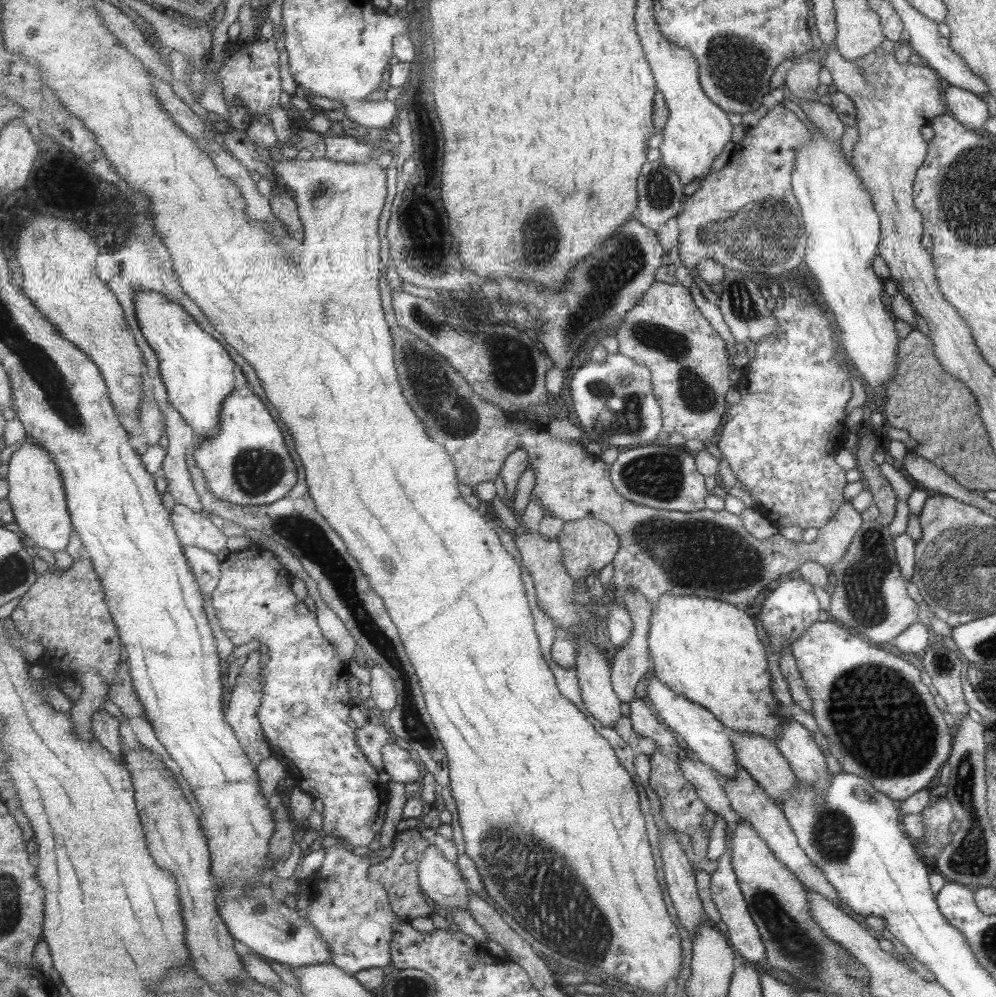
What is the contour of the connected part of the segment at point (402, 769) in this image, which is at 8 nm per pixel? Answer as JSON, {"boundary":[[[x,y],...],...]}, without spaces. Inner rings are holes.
{"boundary":[[[393,744],[382,752],[383,770],[395,782],[420,782],[425,769],[422,763],[417,763],[407,749]]]}

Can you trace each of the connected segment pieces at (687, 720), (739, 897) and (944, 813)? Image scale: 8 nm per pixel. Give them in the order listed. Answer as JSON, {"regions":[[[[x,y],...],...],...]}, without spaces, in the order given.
{"regions":[[[[651,671],[644,676],[645,697],[653,704],[657,716],[664,720],[665,724],[677,732],[681,740],[685,742],[688,748],[688,753],[696,760],[711,767],[716,774],[720,774],[725,778],[734,778],[738,774],[738,765],[736,752],[729,740],[728,733],[725,732],[724,726],[714,717],[707,709],[703,709],[700,705],[695,705],[691,701],[677,695],[667,689],[665,684],[657,681]]],[[[728,827],[725,831],[725,840],[724,853],[716,859],[717,868],[710,874],[710,897],[720,914],[721,922],[727,926],[726,935],[728,936],[729,944],[737,951],[740,960],[753,963],[764,958],[766,954],[765,946],[760,939],[759,929],[756,927],[756,923],[752,920],[751,914],[748,912],[747,902],[744,900],[744,895],[740,891],[736,873],[733,870],[731,827]]],[[[941,798],[929,806],[925,806],[920,813],[923,842],[926,846],[917,842],[918,851],[922,858],[936,858],[938,854],[952,842],[952,833],[949,831],[949,824],[954,821],[953,812],[949,800]]]]}

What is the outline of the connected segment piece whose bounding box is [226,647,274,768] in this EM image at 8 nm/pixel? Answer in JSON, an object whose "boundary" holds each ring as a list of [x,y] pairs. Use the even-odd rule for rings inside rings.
{"boundary":[[[246,649],[239,664],[239,675],[236,679],[234,689],[232,691],[230,705],[226,710],[229,724],[233,728],[233,732],[237,734],[239,742],[244,746],[245,752],[253,761],[253,764],[258,766],[267,758],[274,756],[271,745],[265,738],[262,730],[260,718],[258,717],[259,709],[263,705],[263,684],[261,684],[261,670],[259,662],[258,649]]]}

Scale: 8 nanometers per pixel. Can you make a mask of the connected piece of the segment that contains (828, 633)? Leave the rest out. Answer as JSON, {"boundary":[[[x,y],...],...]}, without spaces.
{"boundary":[[[832,619],[814,622],[790,644],[789,649],[797,672],[805,683],[807,696],[811,698],[811,716],[826,739],[827,750],[841,765],[842,772],[864,777],[873,788],[898,802],[925,789],[927,782],[935,782],[933,778],[938,774],[939,766],[952,750],[951,736],[941,712],[933,704],[933,696],[919,680],[919,670],[915,666],[883,652],[858,634],[850,634]]]}

